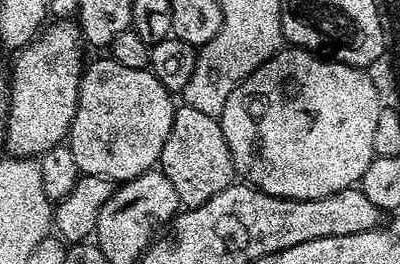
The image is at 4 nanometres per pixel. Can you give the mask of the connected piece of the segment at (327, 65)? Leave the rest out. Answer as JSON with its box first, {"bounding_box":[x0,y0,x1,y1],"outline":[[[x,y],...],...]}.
{"bounding_box":[219,47,383,200],"outline":[[[286,47],[277,52],[267,62],[263,62],[250,76],[227,98],[219,117],[223,138],[227,138],[227,150],[231,150],[231,162],[233,171],[244,183],[252,184],[260,192],[271,194],[275,198],[291,198],[292,200],[314,200],[315,198],[327,198],[327,194],[339,194],[339,190],[360,185],[367,166],[373,161],[373,143],[375,142],[375,125],[379,120],[379,114],[383,110],[383,93],[378,81],[369,77],[370,73],[364,68],[347,66],[338,60],[322,58],[320,55],[307,52],[303,48]]]}

